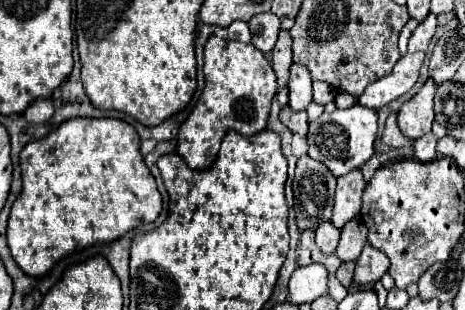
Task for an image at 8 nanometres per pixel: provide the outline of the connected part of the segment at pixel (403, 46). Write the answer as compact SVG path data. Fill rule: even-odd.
M409 20L409 22L405 24L405 28L401 30L401 34L399 34L399 52L401 52L401 56L407 54L407 40L409 40L409 36L413 34L413 30L417 28L417 24L419 24L419 22Z

